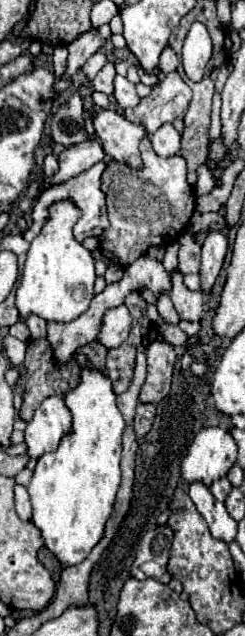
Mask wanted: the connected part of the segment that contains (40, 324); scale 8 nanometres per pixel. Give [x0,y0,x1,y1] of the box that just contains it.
[25,314,47,342]

